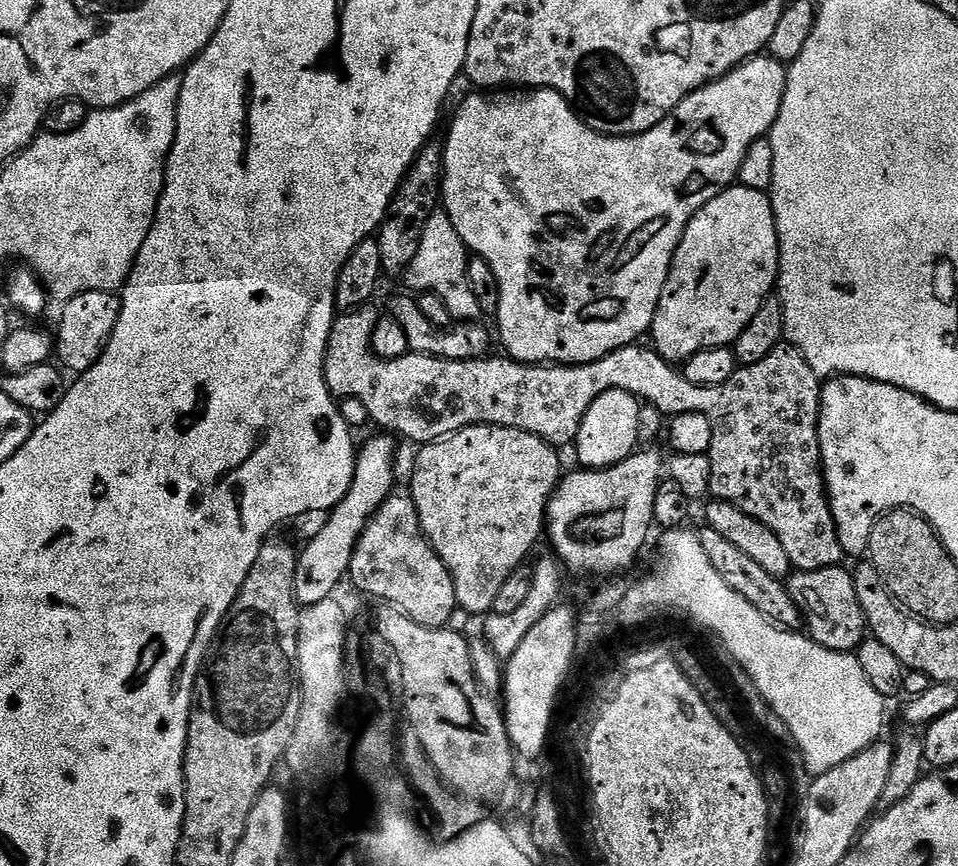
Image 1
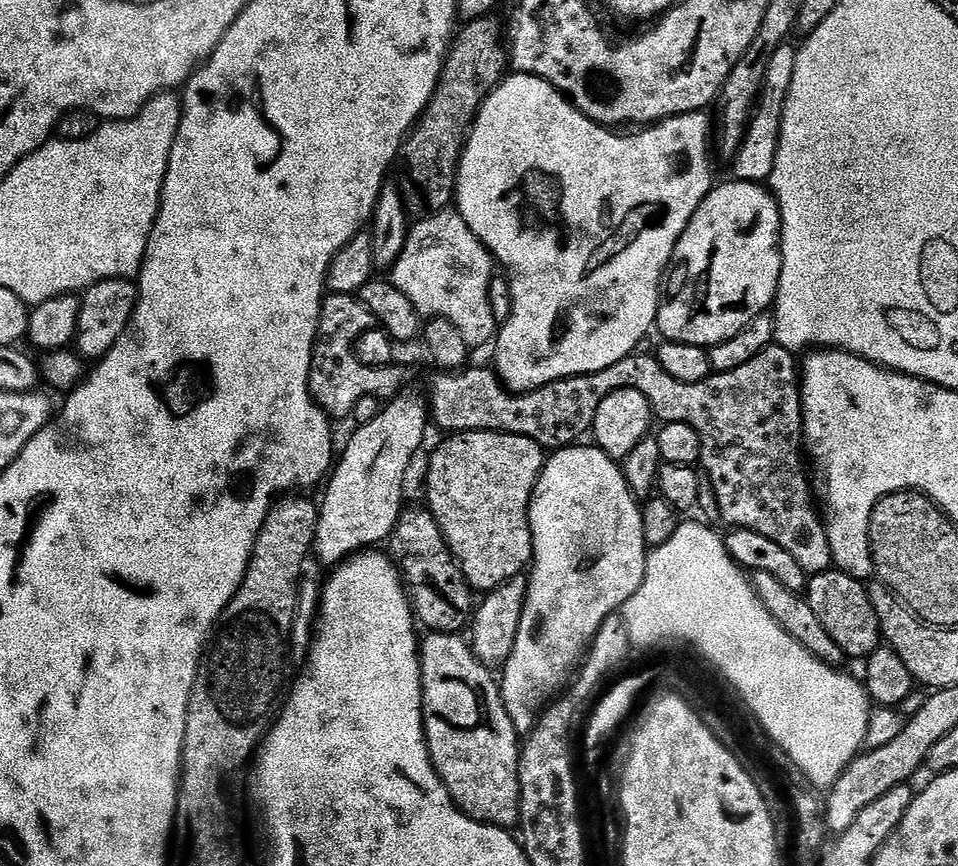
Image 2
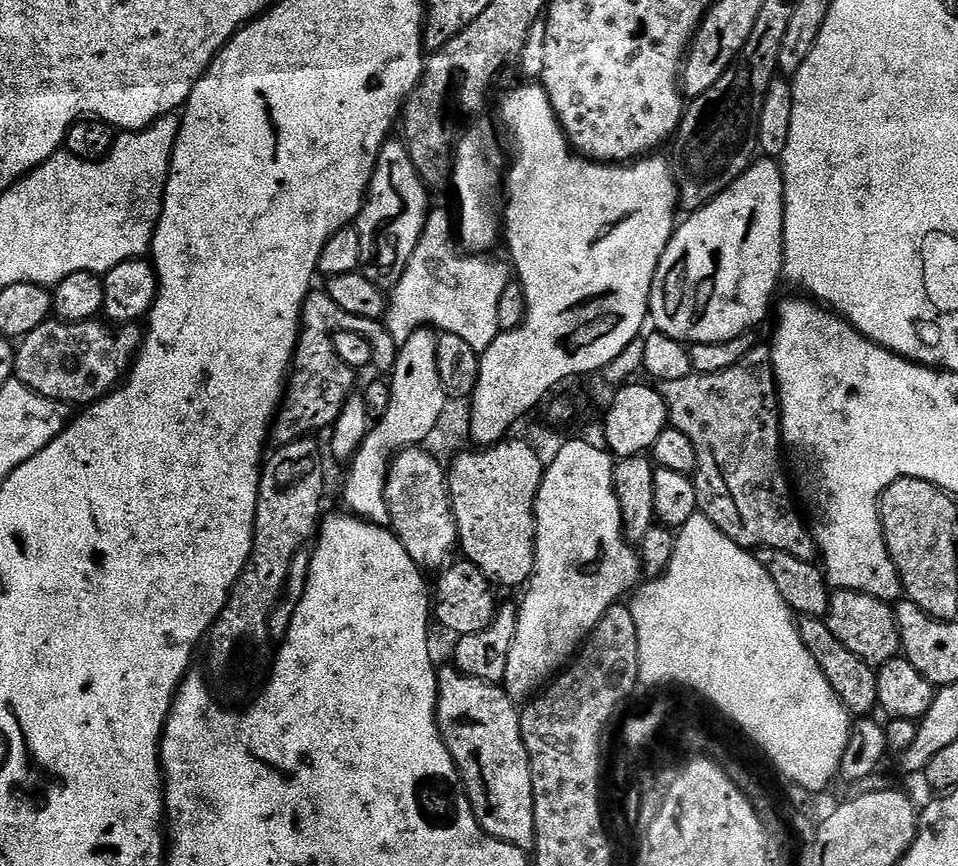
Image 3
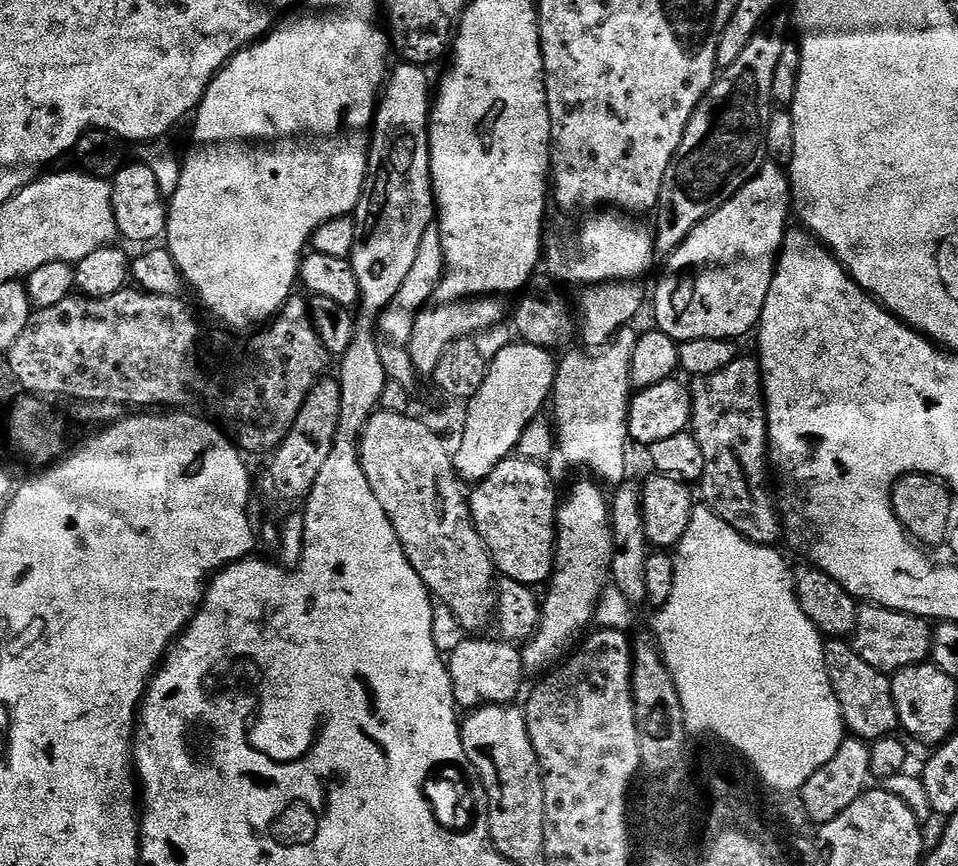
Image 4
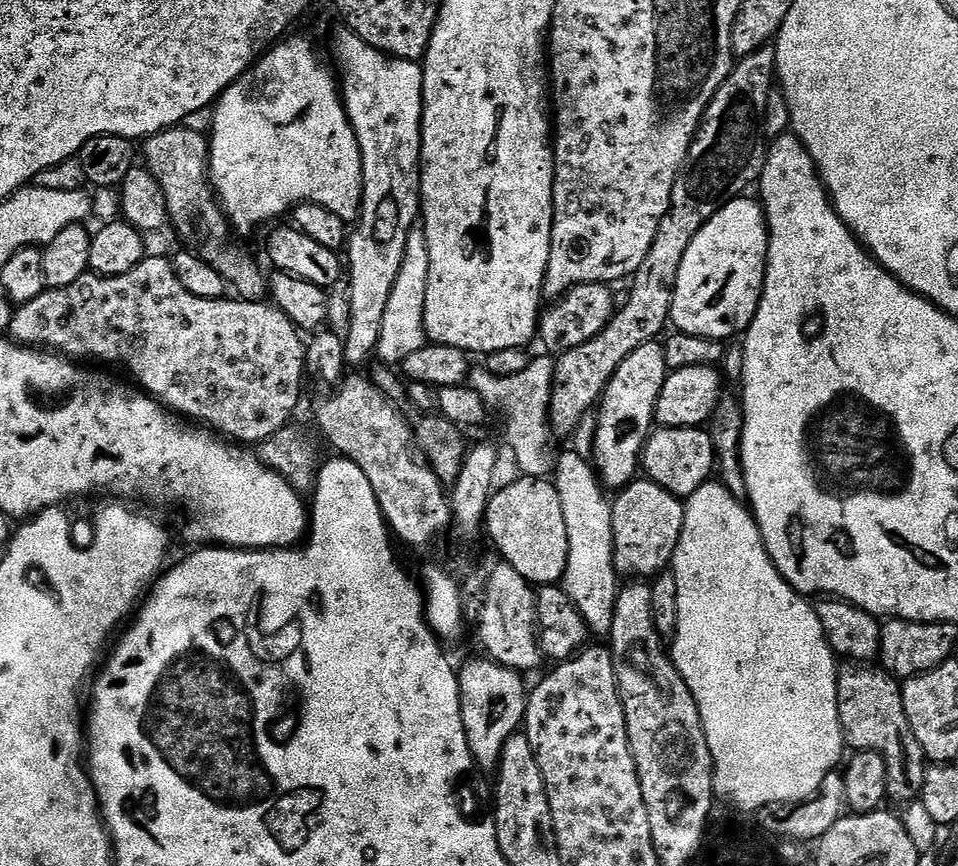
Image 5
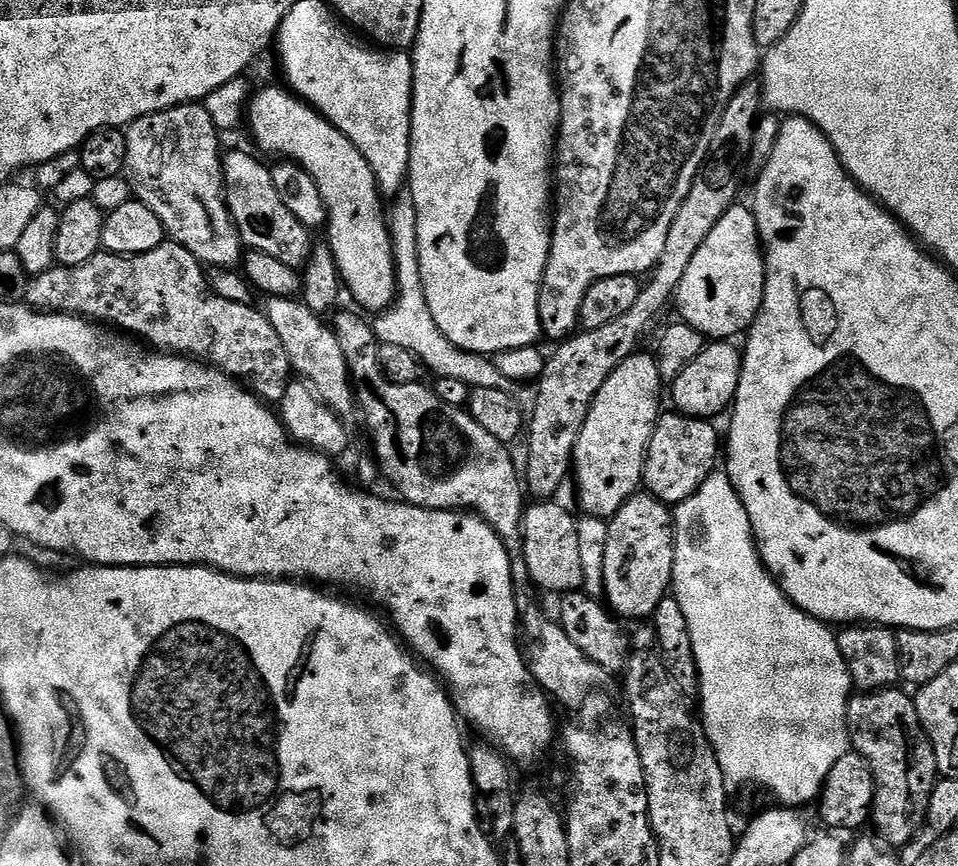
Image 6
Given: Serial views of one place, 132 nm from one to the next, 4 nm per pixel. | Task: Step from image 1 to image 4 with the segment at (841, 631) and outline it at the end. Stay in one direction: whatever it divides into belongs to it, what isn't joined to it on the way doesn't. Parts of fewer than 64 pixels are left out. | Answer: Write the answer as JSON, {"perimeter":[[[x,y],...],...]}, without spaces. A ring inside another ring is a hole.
{"perimeter":[[[864,602],[860,604],[858,622],[850,643],[858,658],[874,666],[874,670],[895,674],[898,670],[906,670],[906,666],[925,663],[931,657],[933,631],[933,625],[923,616],[911,616],[883,608],[881,604]]]}

